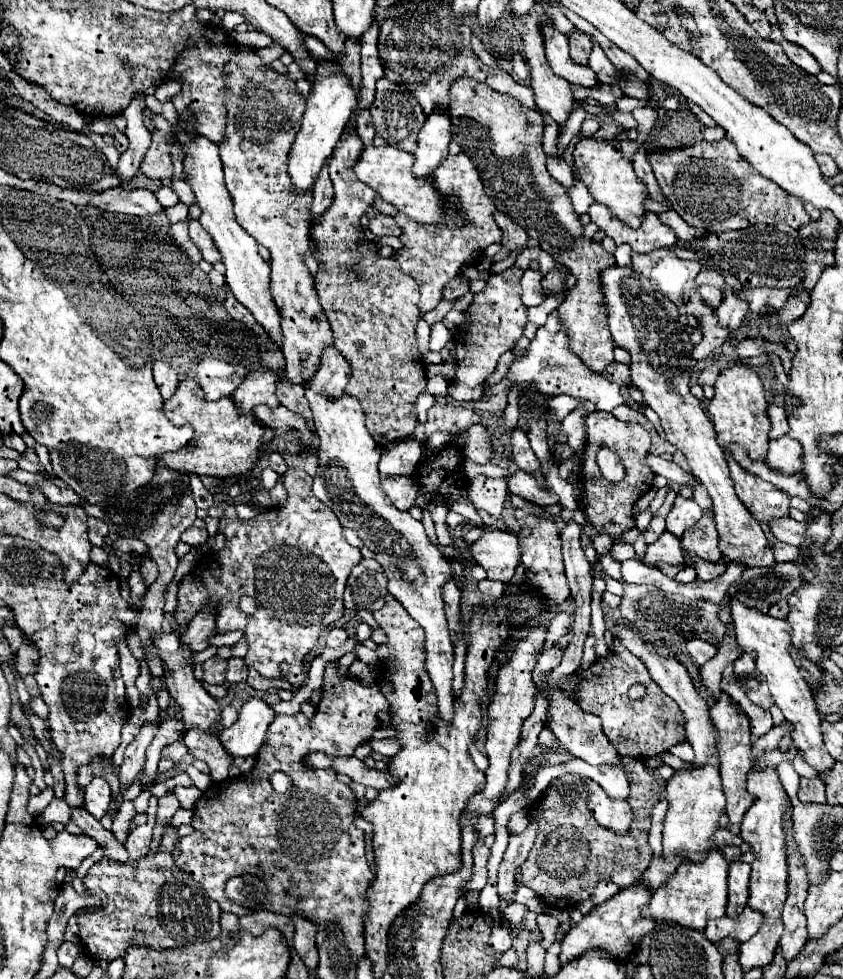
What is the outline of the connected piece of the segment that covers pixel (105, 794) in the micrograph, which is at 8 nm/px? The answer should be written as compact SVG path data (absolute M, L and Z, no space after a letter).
M94 776L94 780L84 788L84 808L94 816L94 818L102 818L104 812L108 810L112 802L112 792L110 786L104 778Z

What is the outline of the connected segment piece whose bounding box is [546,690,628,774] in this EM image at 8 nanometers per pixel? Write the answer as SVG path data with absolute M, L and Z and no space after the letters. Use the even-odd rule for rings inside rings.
M554 690L554 692L552 692L550 710L548 710L548 718L546 718L546 726L552 728L552 732L556 734L558 742L560 742L570 754L574 754L576 758L580 758L580 760L584 760L584 762L588 762L588 764L592 764L592 766L618 766L620 770L624 770L624 772L628 774L628 770L626 770L626 766L624 766L624 762L622 762L622 756L620 756L618 750L610 744L610 740L604 736L600 718L594 716L594 714L586 714L578 704L572 704L572 700L570 700L568 696L564 696L562 690Z

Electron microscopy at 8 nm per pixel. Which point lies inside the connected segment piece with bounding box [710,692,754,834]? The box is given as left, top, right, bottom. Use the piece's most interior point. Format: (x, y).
(735, 759)

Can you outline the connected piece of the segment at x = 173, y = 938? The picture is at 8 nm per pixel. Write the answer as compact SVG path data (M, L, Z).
M166 824L156 854L128 862L102 858L88 870L84 886L100 888L108 896L108 904L100 912L102 916L78 918L80 944L84 946L90 958L122 958L130 944L150 944L152 948L176 948L214 940L216 936L220 936L220 906L208 898L200 884L196 884L174 864L172 852L178 838L178 830L172 824Z

